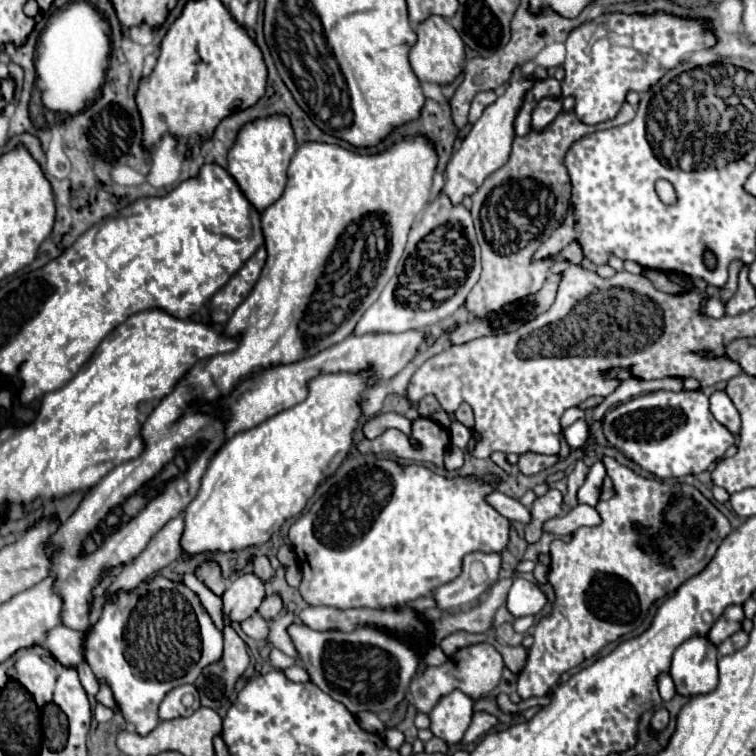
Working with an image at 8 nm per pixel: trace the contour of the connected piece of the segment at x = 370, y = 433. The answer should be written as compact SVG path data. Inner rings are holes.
M379 414L379 416L371 418L363 426L363 432L365 432L365 436L369 440L373 440L373 438L381 436L381 432L385 432L389 428L397 428L397 430L401 430L405 434L411 434L411 422L401 414Z

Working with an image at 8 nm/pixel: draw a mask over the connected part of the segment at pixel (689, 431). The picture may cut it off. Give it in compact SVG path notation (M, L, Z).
M701 390L655 392L623 402L603 416L603 434L625 458L657 478L701 474L735 444L733 434L709 412L709 398Z

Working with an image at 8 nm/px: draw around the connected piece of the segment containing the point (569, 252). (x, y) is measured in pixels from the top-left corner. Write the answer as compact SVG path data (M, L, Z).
M569 244L569 246L559 254L557 260L569 260L569 262L573 262L573 264L579 264L579 262L583 260L581 244Z

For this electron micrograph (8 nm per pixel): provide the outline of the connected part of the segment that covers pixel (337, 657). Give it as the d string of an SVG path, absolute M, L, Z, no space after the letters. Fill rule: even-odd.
M303 624L287 628L301 666L309 672L309 680L317 684L333 700L345 704L351 714L373 712L391 714L409 694L409 684L417 674L421 654L405 640L371 628L353 632L317 632Z

